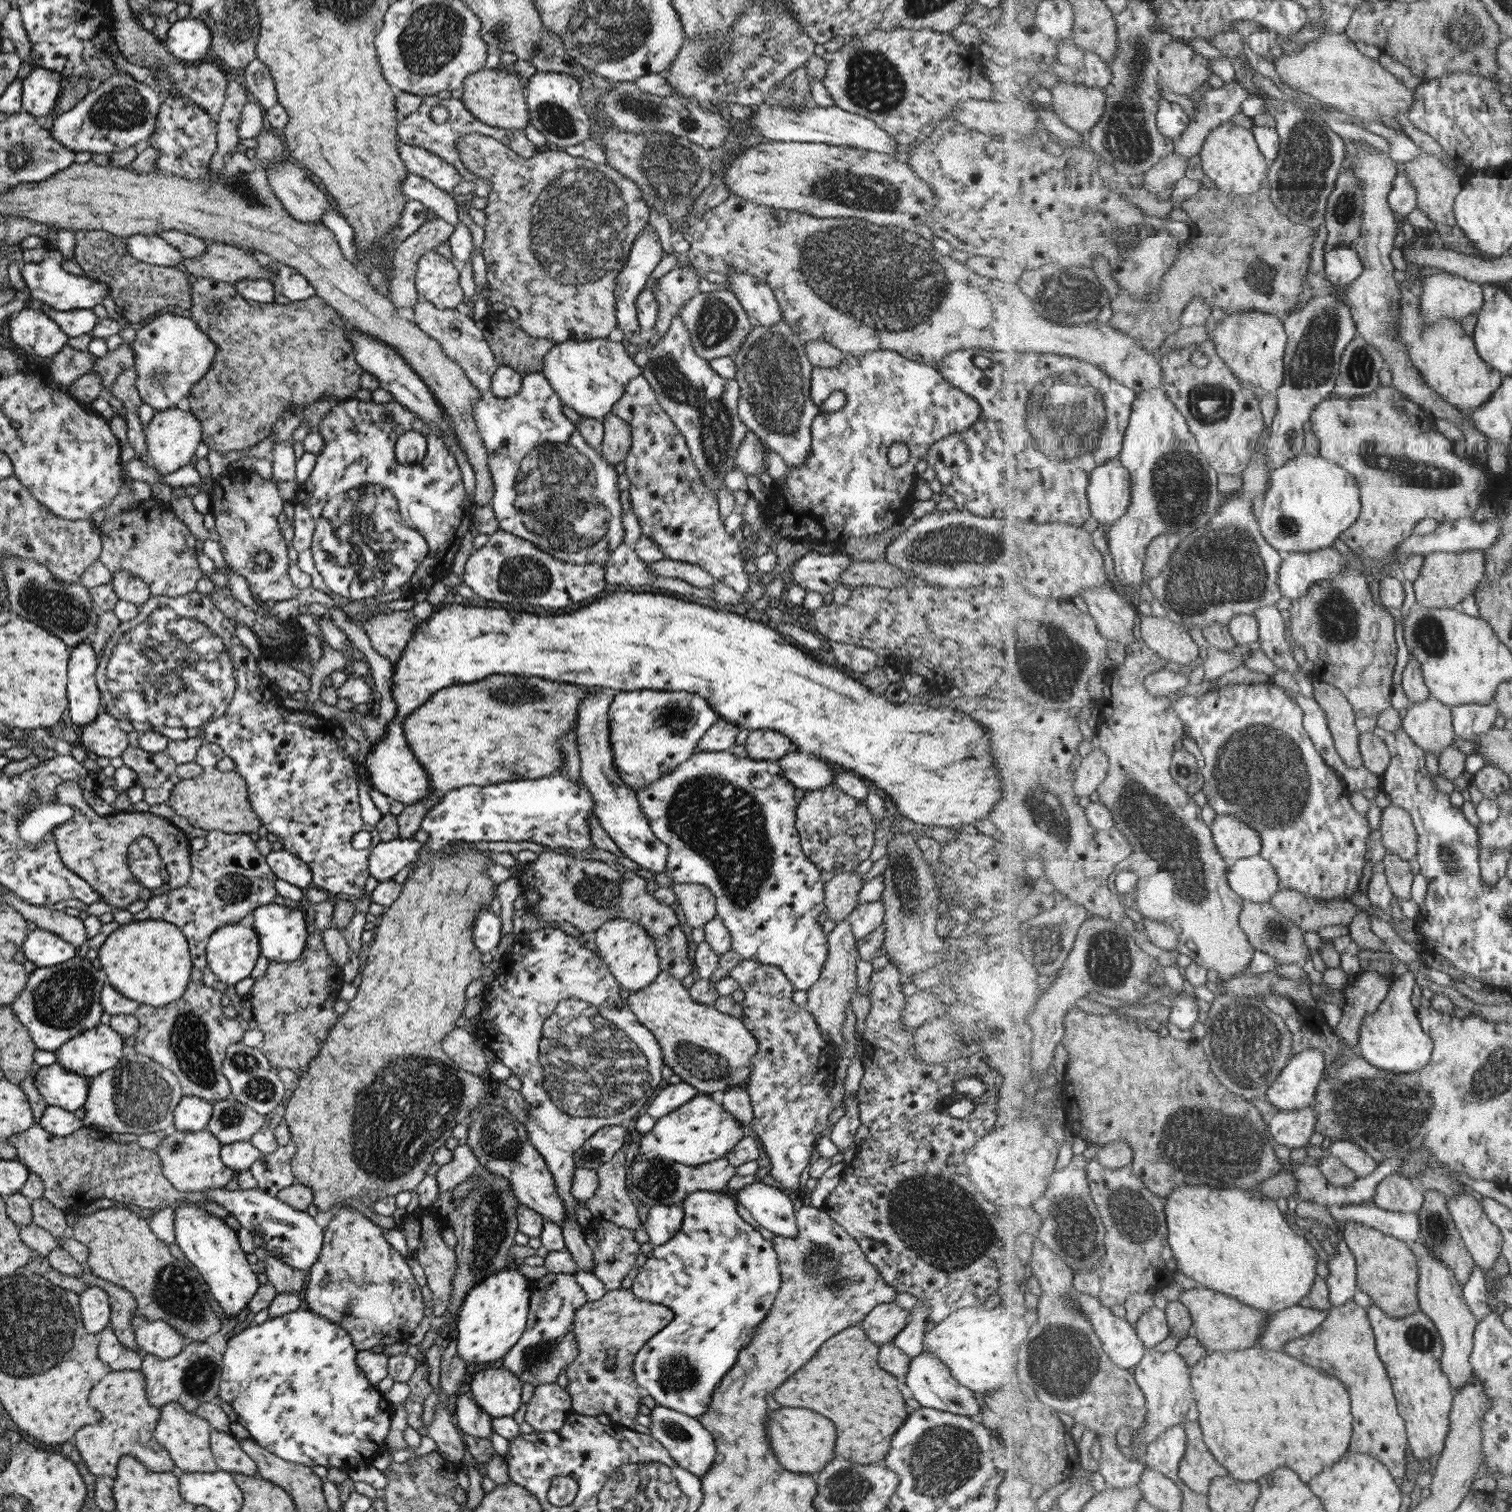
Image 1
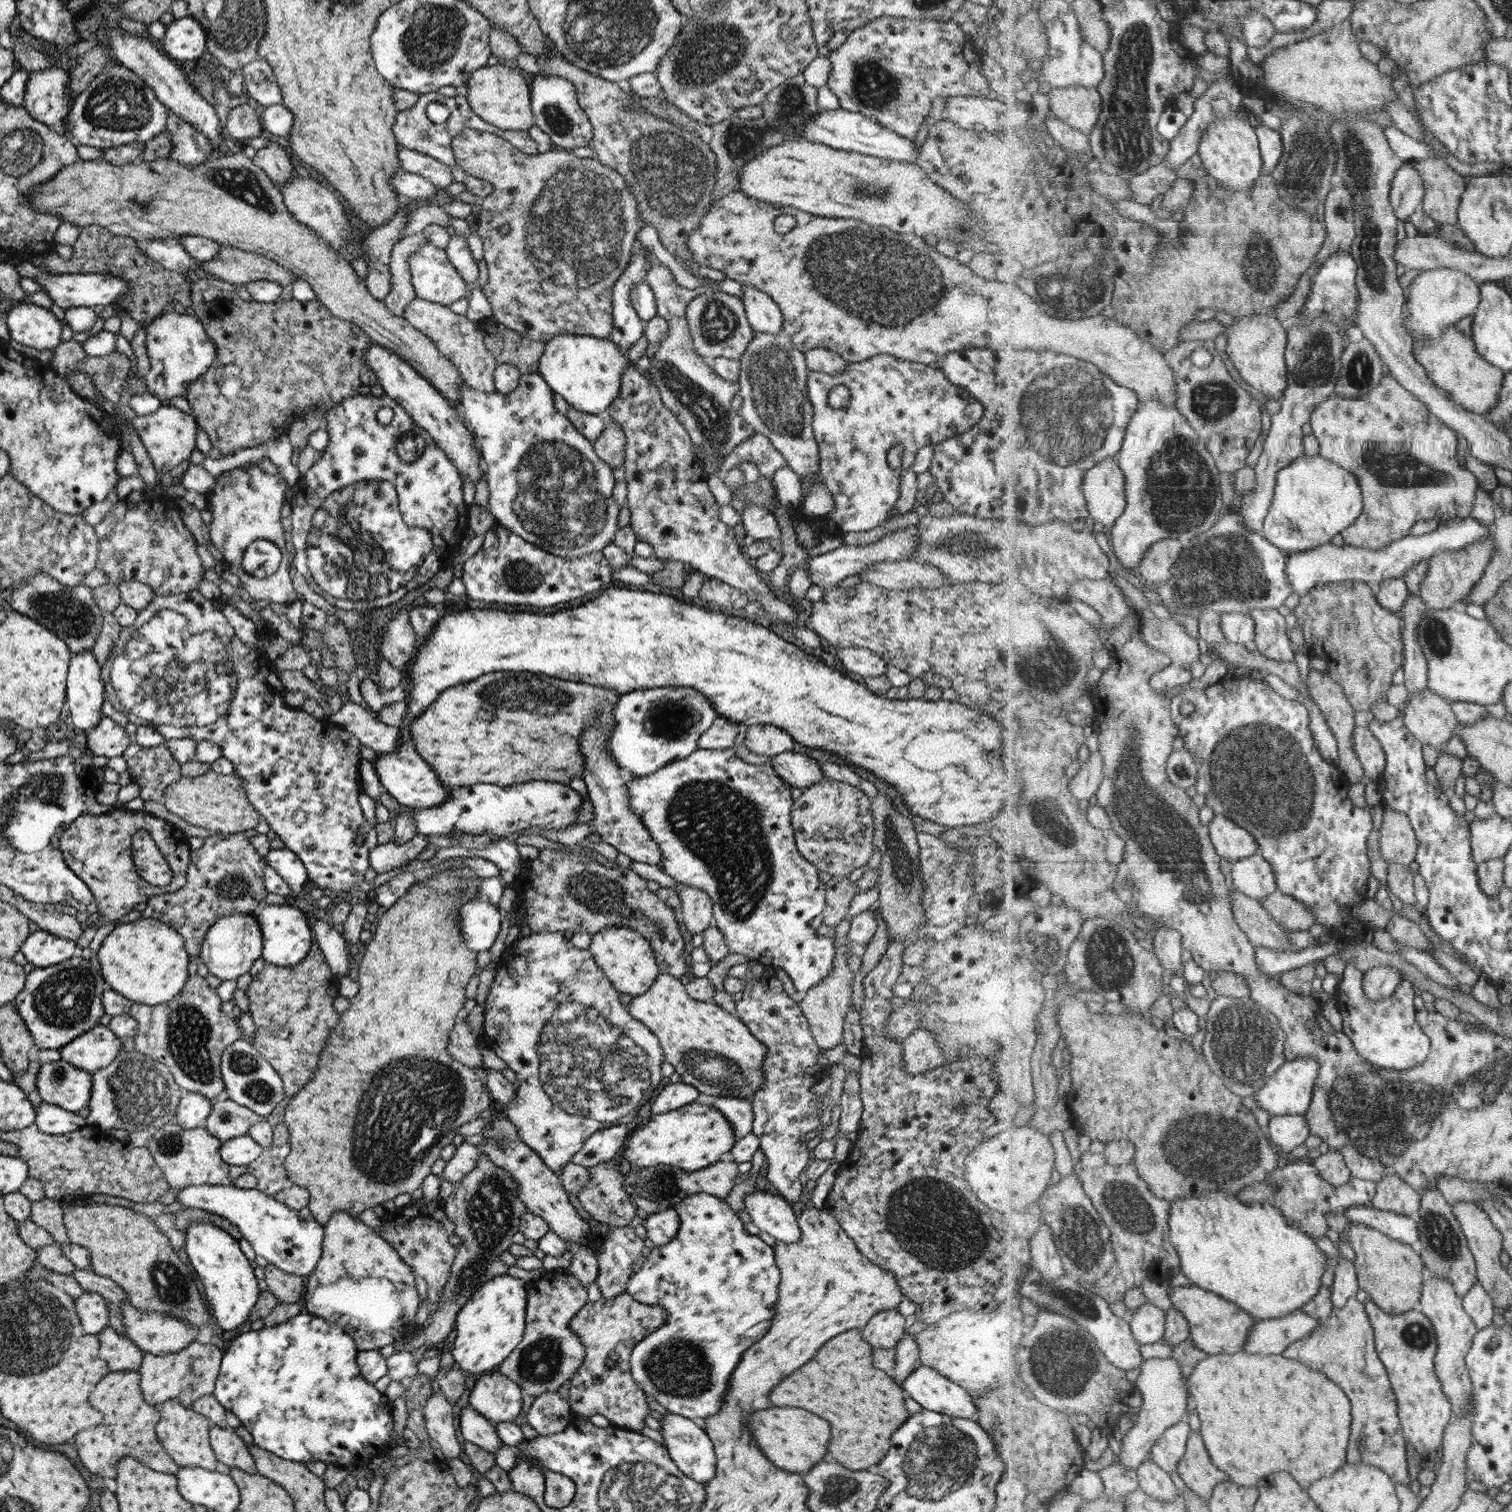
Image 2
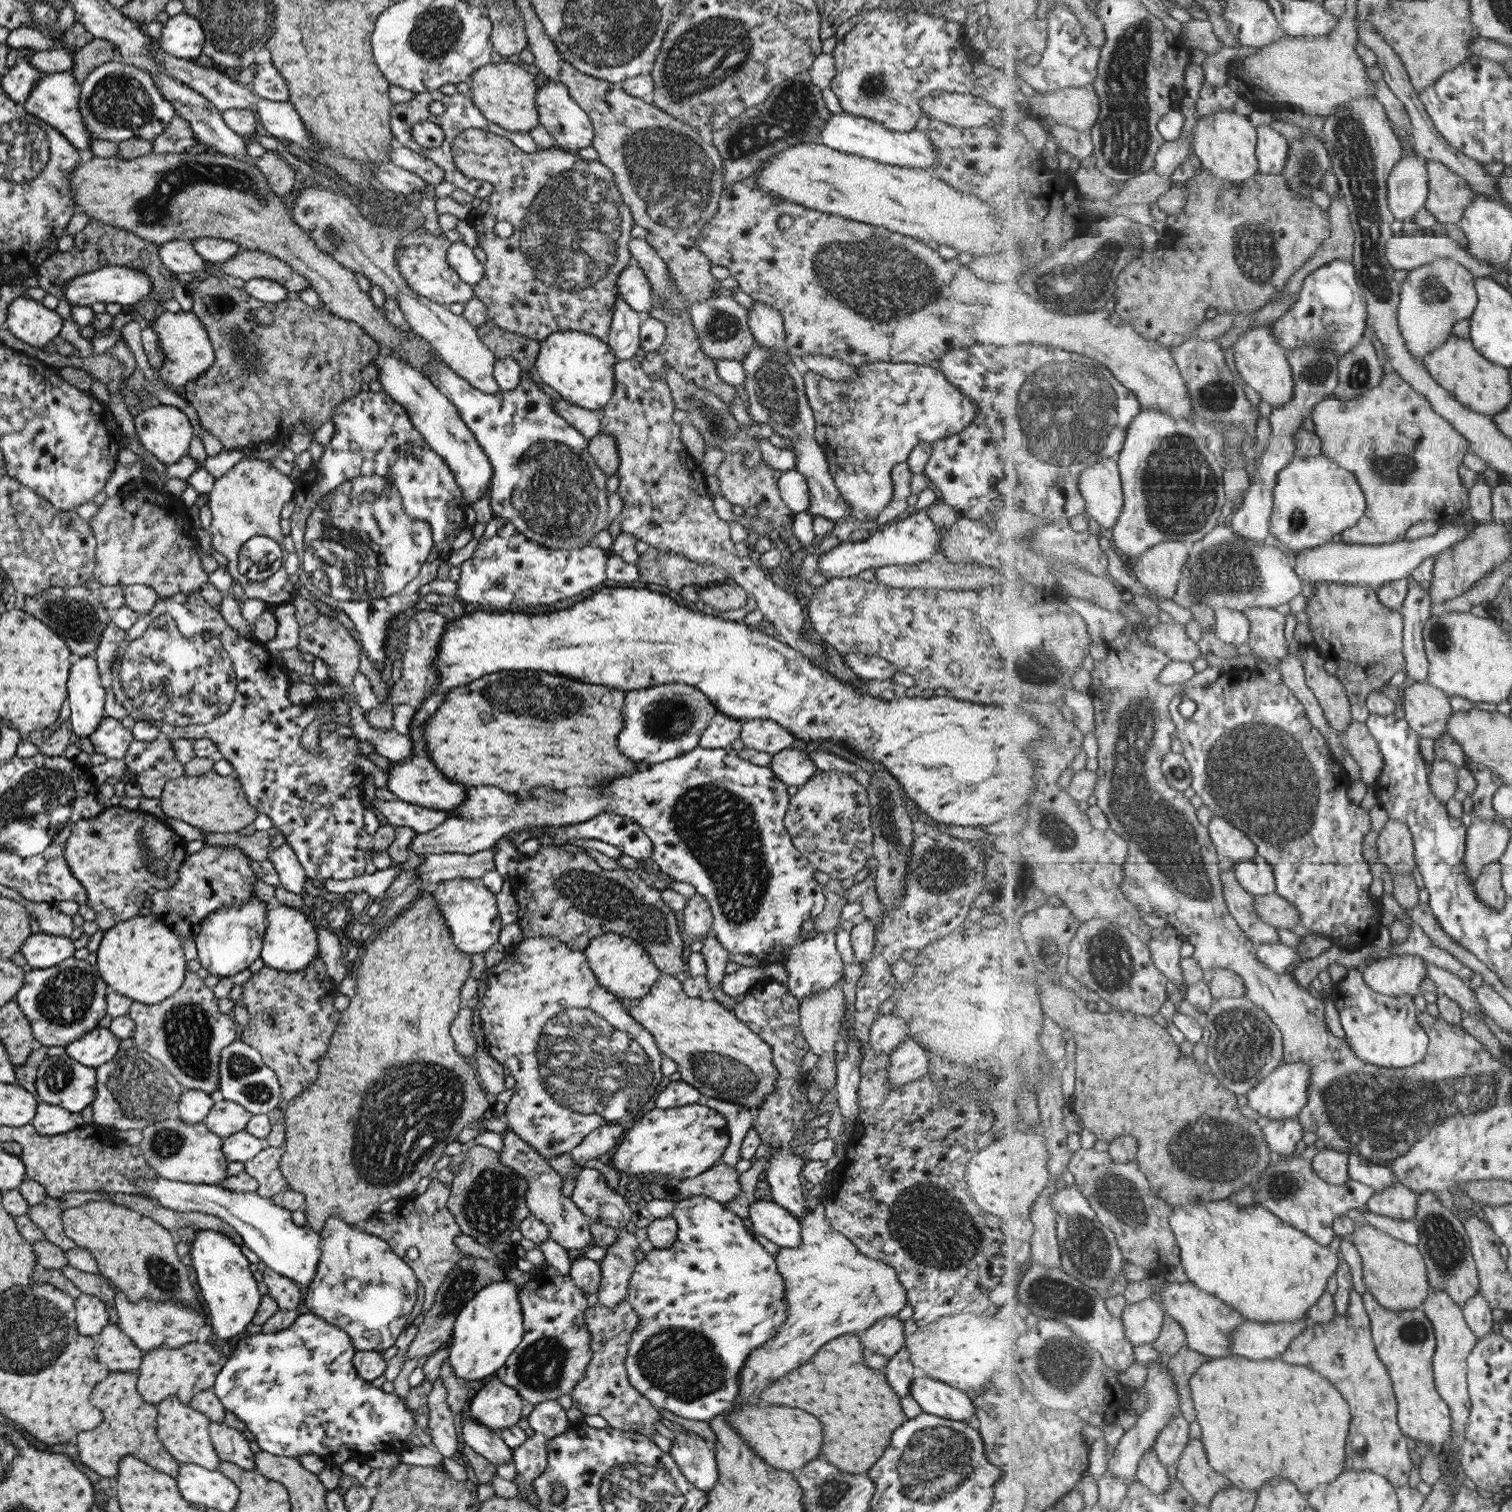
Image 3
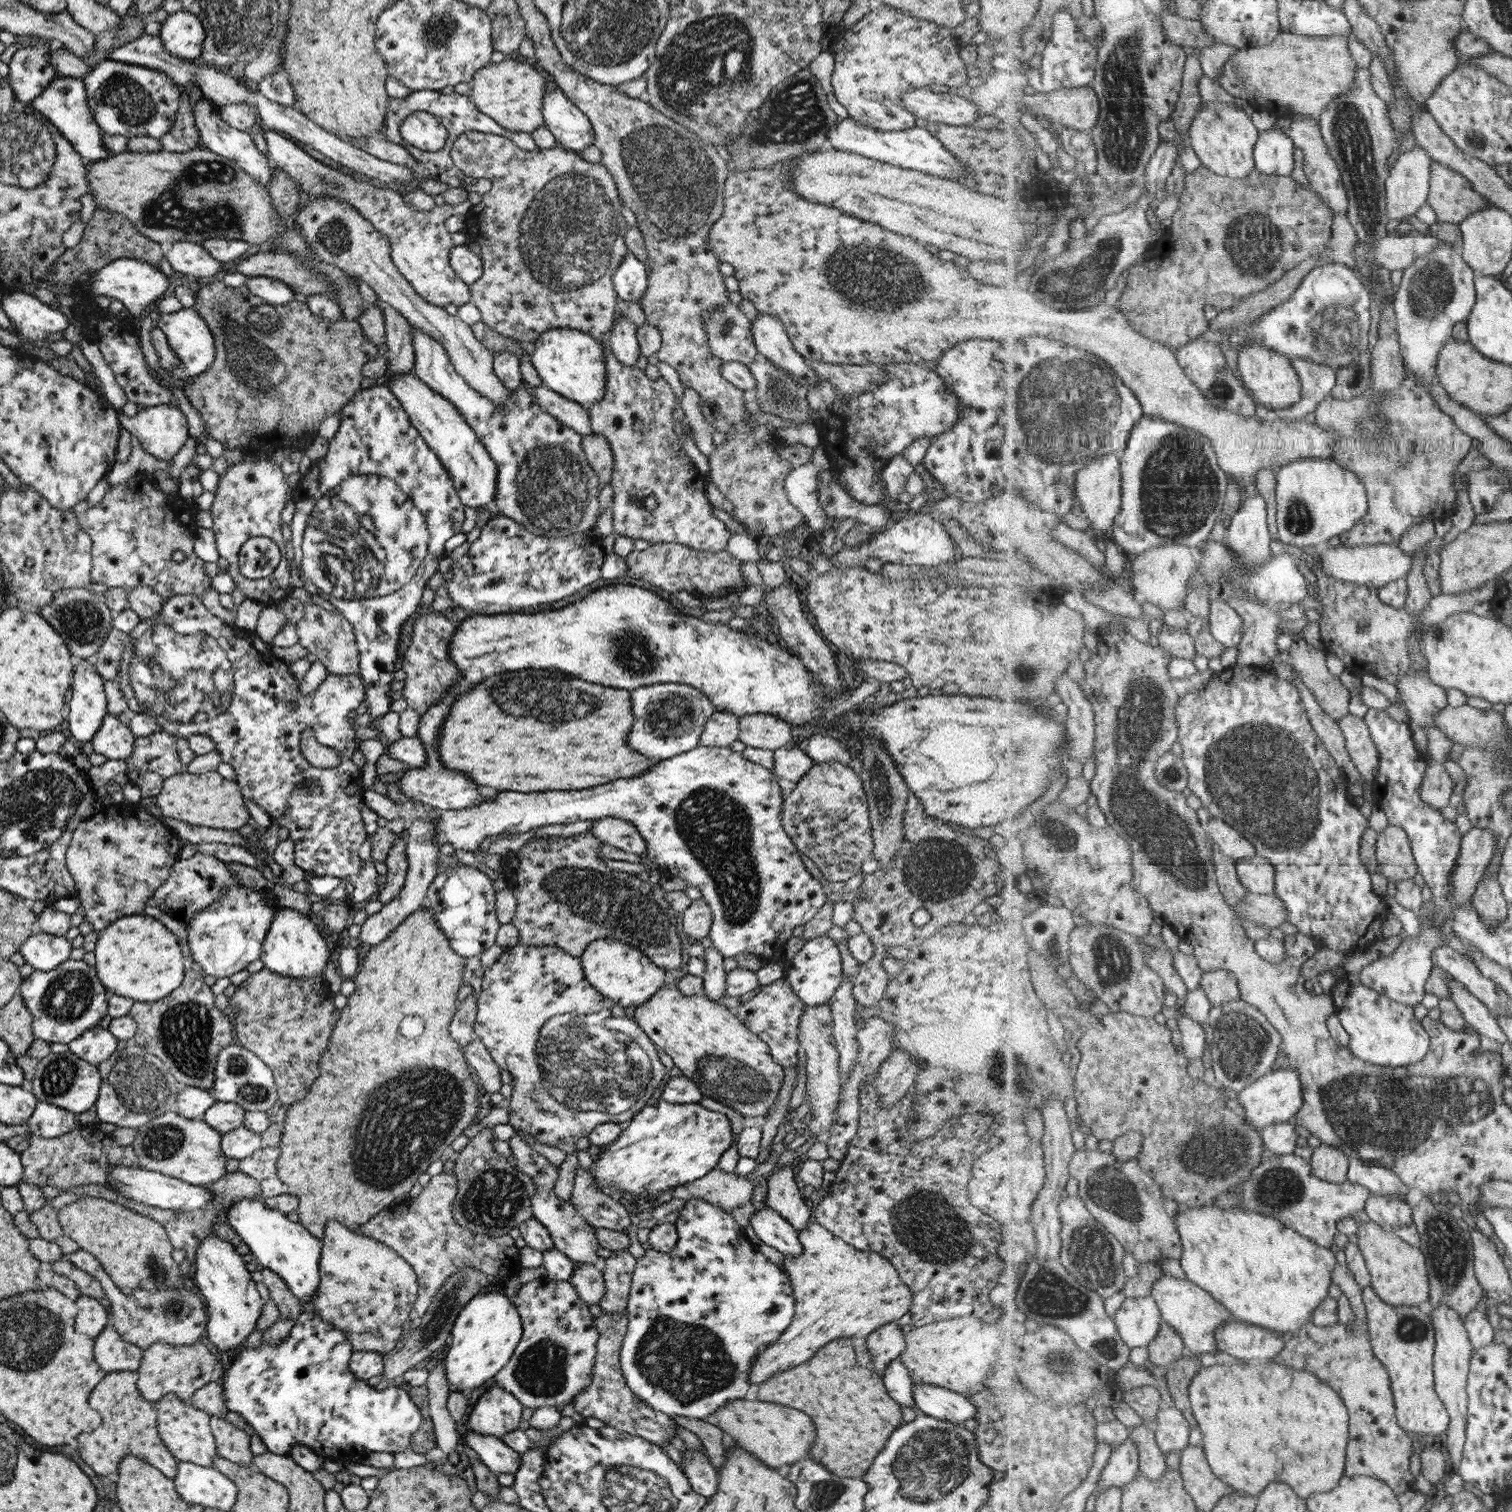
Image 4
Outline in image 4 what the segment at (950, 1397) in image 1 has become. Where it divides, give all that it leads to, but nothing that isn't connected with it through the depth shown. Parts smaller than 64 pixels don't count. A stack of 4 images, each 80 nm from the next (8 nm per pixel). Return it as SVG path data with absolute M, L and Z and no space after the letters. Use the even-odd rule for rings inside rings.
M915 1383L912 1386L915 1407L923 1415L946 1420L958 1425L971 1425L976 1408L961 1393L930 1384Z

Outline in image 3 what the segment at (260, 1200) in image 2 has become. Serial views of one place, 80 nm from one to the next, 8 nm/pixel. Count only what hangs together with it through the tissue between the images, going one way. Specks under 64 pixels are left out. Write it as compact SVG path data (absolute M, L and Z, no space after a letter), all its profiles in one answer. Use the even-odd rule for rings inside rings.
M161 1176L157 1178L134 1178L132 1180L142 1188L143 1196L153 1203L178 1210L179 1212L203 1212L217 1216L227 1222L243 1240L243 1244L255 1253L267 1268L289 1278L296 1284L308 1287L316 1271L320 1257L320 1233L309 1225L296 1226L291 1221L291 1211L285 1210L263 1198L256 1192L235 1192L219 1185L193 1185L187 1182L173 1182Z

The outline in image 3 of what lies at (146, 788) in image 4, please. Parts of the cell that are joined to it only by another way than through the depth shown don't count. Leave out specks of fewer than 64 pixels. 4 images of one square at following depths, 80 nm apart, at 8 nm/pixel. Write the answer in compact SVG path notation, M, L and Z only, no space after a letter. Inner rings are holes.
M160 734L149 742L132 740L125 751L124 764L130 781L140 787L143 798L159 798L168 780L184 774L169 739Z

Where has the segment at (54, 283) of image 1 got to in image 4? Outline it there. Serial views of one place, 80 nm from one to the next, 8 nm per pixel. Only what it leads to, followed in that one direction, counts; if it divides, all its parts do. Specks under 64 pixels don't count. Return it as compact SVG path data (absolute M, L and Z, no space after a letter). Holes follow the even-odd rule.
M118 258L96 271L85 289L95 297L109 296L111 300L119 300L133 317L140 318L141 310L146 310L150 302L166 291L168 280L158 266L153 266L140 258Z

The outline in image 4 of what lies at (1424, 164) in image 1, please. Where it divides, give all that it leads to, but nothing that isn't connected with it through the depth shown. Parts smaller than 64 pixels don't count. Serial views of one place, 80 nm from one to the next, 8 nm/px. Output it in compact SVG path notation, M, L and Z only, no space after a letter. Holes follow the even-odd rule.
M1437 161L1432 162L1431 170L1428 204L1435 209L1436 215L1442 222L1460 224L1470 214L1493 205L1483 194L1473 189L1470 180L1460 172Z

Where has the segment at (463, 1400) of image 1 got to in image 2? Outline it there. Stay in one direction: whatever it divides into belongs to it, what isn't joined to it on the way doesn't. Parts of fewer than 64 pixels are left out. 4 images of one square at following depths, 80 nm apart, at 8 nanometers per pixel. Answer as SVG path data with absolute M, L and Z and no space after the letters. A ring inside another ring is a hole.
M466 1404L461 1406L459 1410L459 1426L461 1436L479 1446L481 1450L489 1452L491 1456L495 1456L495 1452L501 1445L499 1437L496 1435L494 1425L492 1425L482 1414L473 1410L471 1406Z

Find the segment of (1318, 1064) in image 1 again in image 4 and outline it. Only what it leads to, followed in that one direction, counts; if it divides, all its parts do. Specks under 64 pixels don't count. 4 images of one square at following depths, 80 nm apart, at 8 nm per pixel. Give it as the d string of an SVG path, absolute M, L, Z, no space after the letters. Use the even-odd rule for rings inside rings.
M1277 1069L1266 1074L1238 1094L1238 1102L1245 1110L1245 1119L1262 1130L1275 1123L1294 1121L1304 1105L1304 1085L1295 1069Z

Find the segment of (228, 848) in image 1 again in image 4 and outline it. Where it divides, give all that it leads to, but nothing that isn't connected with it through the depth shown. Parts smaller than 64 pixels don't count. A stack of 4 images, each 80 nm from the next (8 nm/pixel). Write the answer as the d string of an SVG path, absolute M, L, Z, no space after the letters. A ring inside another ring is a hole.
M197 852L187 859L176 860L165 882L151 896L157 910L182 924L189 922L192 914L215 902L230 886L240 886L235 874L231 874L225 864L225 861Z

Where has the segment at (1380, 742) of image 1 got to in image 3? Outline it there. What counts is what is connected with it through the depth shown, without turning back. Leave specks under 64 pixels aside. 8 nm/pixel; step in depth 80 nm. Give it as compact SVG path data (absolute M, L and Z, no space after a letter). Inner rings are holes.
M1353 721L1345 734L1346 749L1360 764L1361 778L1371 786L1381 777L1385 758L1366 722Z

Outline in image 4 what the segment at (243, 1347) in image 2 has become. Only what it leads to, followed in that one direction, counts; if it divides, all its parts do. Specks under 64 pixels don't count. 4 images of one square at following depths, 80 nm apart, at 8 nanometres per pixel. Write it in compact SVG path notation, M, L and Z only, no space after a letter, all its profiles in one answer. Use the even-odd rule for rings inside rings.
M309 1309L303 1310L282 1341L271 1344L261 1340L255 1347L243 1344L234 1359L224 1364L219 1378L224 1405L243 1417L271 1454L287 1456L295 1446L303 1446L324 1460L347 1464L362 1462L371 1452L401 1453L410 1447L412 1434L421 1422L419 1409L407 1391L391 1383L377 1391L366 1381L356 1379L348 1367L352 1351L350 1341L340 1330Z

